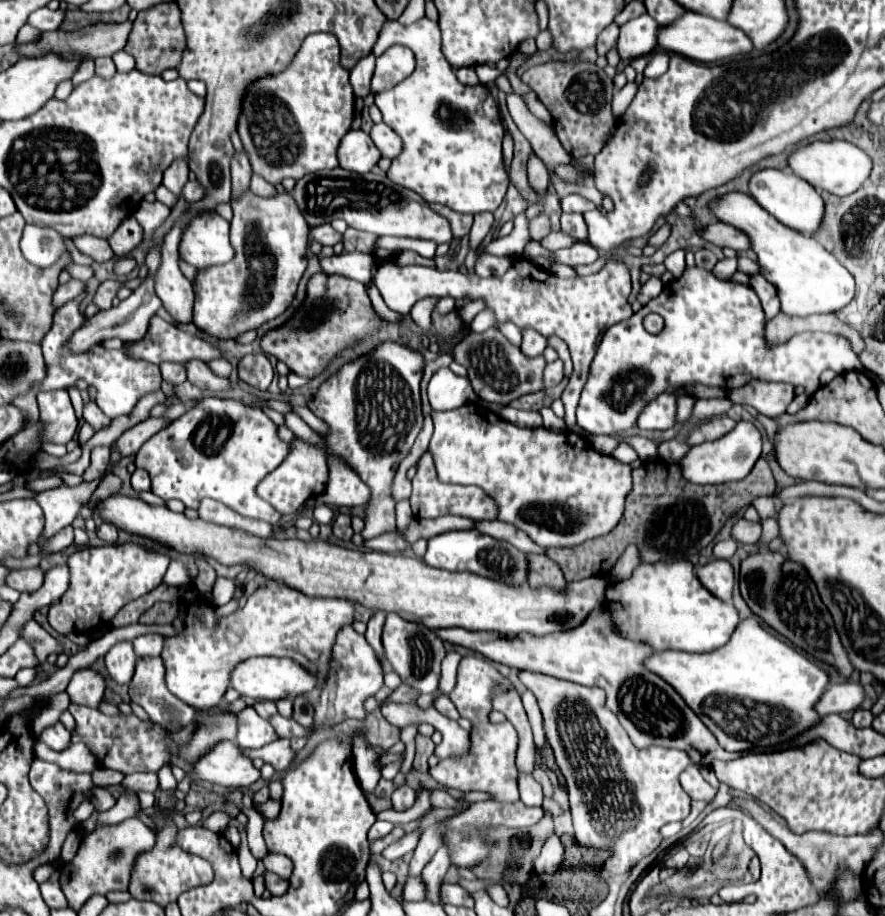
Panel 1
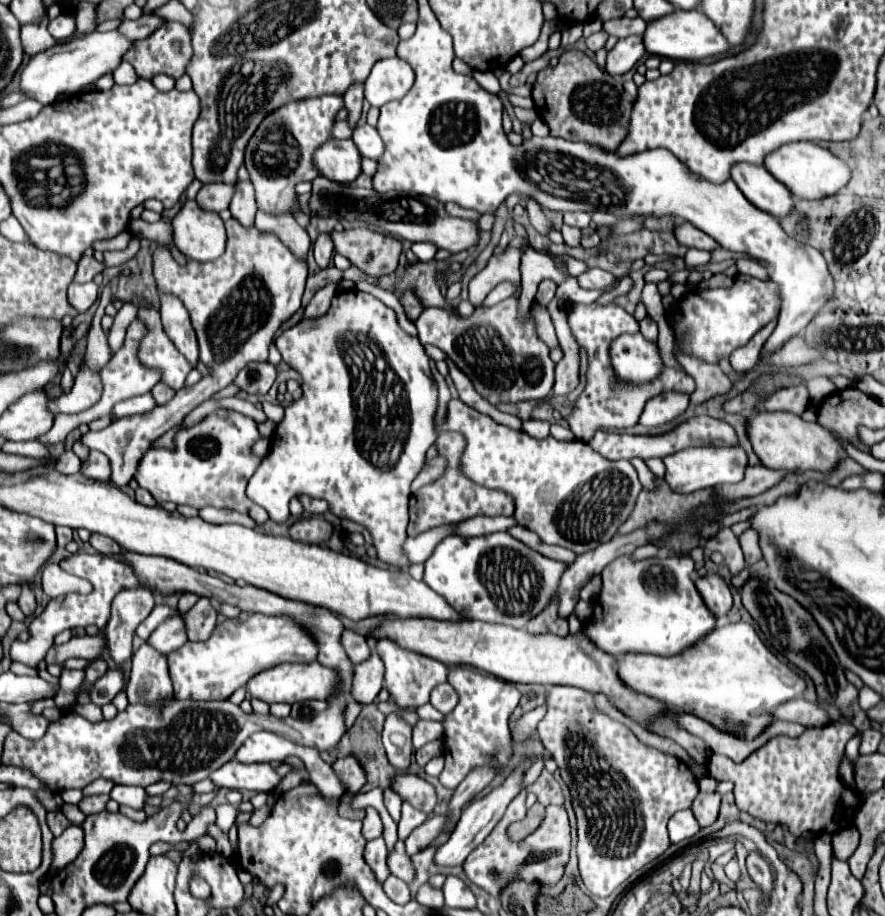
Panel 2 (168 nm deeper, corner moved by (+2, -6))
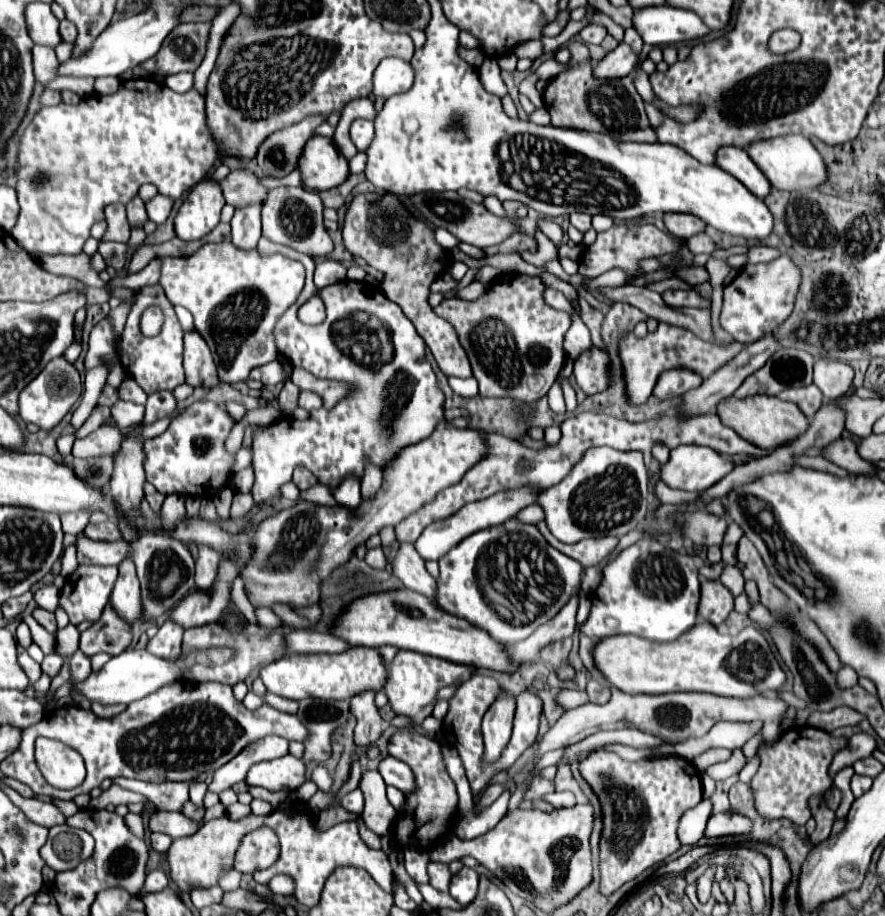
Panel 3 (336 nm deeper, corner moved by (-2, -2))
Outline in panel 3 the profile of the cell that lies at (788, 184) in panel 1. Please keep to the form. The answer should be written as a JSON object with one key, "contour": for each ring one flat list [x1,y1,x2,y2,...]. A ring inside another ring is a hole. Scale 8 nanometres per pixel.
{"contour":[[719,147,715,155,715,165,719,165,725,173,739,179,755,197,763,199,771,191,771,183,759,171,759,167,751,161,751,157,739,147]]}

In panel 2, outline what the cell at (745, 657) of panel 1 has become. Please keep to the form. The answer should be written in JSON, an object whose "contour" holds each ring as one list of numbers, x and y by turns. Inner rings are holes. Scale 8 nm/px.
{"contour":[[749,623,717,627,699,647,683,651,683,655,625,655,619,659,619,677,631,689,697,715,739,739,761,735,775,721,773,711,807,689,805,679,779,661]]}

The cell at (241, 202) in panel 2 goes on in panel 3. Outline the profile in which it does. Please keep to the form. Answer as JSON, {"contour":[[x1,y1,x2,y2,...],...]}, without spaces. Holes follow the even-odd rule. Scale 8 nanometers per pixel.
{"contour":[[261,207,237,209,231,219,231,243,243,251,255,249,261,237]]}

